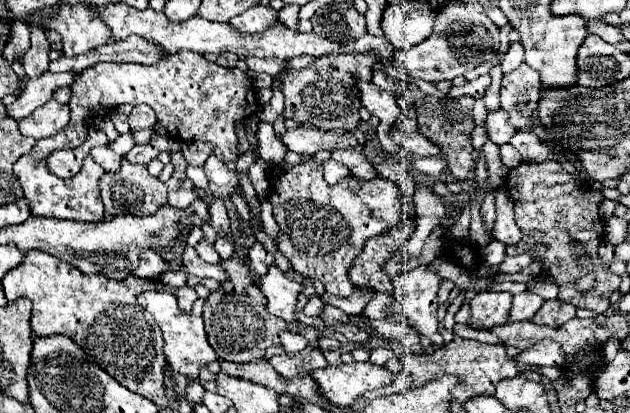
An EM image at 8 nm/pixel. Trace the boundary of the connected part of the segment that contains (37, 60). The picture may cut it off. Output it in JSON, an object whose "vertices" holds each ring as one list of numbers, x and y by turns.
{"vertices":[[30,26,30,48,18,58,28,78,44,74,48,70,50,64,48,52,50,52,50,44,46,40,44,30,40,26]]}

